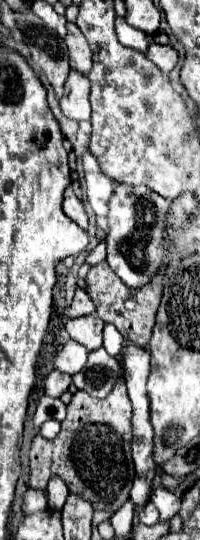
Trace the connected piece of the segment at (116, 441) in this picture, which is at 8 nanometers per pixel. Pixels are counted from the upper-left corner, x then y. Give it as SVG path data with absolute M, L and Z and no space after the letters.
M122 372L118 374L118 382L114 384L112 392L98 400L92 398L86 392L76 392L72 396L72 402L68 404L68 414L62 420L62 428L54 440L46 440L40 434L32 440L30 446L30 488L40 488L46 490L48 480L56 474L60 476L70 492L78 492L82 498L86 498L94 510L106 510L106 512L116 512L130 496L132 480L134 480L134 464L132 464L132 454L130 454L130 440L132 440L132 404L126 394L126 382Z

